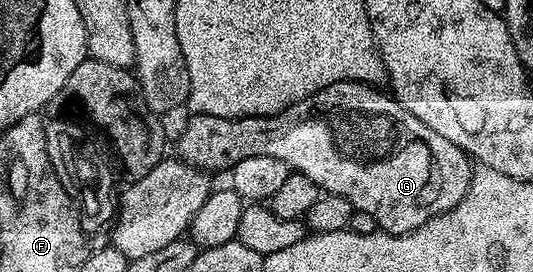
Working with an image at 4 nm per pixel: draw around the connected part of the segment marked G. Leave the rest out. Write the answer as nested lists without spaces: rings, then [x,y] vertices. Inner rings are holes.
[[[346,80],[345,82],[337,82],[333,86],[325,86],[320,92],[315,92],[309,98],[305,98],[301,102],[289,106],[283,112],[278,112],[272,116],[242,116],[234,120],[233,118],[217,118],[216,116],[195,114],[190,117],[192,120],[184,126],[183,133],[179,136],[178,155],[195,168],[204,169],[211,174],[215,174],[218,168],[231,169],[237,162],[241,162],[241,158],[278,158],[280,162],[285,162],[285,166],[290,168],[292,172],[305,174],[305,178],[310,178],[324,193],[332,192],[341,198],[349,198],[349,202],[355,210],[370,214],[378,222],[382,231],[394,236],[409,234],[413,230],[417,230],[417,226],[425,226],[425,222],[429,222],[434,216],[439,216],[442,212],[447,212],[453,206],[457,206],[457,202],[461,202],[461,198],[465,198],[465,194],[471,185],[473,161],[466,152],[462,152],[460,148],[453,146],[453,142],[443,140],[441,134],[427,136],[429,126],[425,126],[425,122],[413,118],[413,114],[409,114],[395,101],[394,95],[388,94],[386,91],[384,91],[385,93],[379,91],[383,90],[370,84],[358,84],[355,80]],[[363,132],[387,132],[387,136],[379,136],[379,140],[375,140],[375,152],[367,152],[367,156],[363,156]]]

